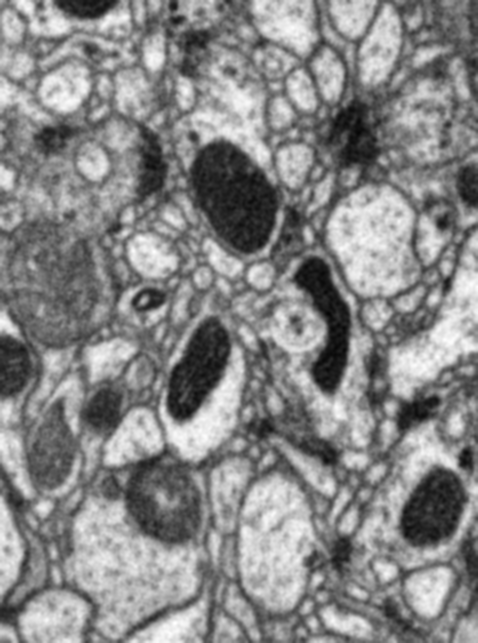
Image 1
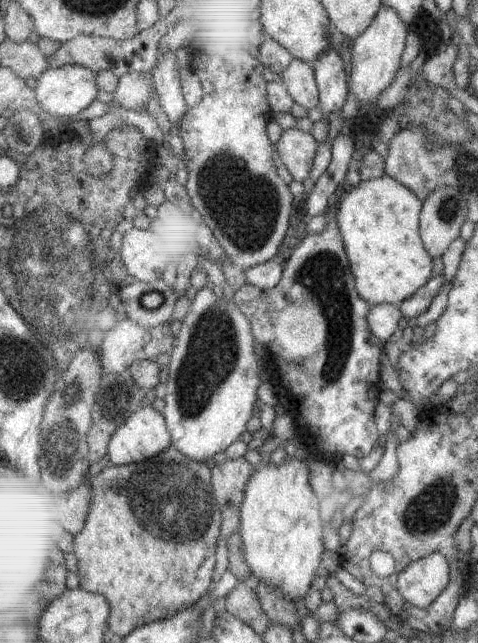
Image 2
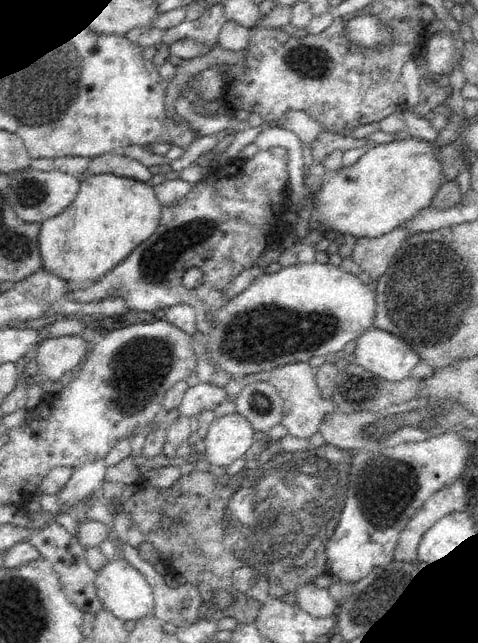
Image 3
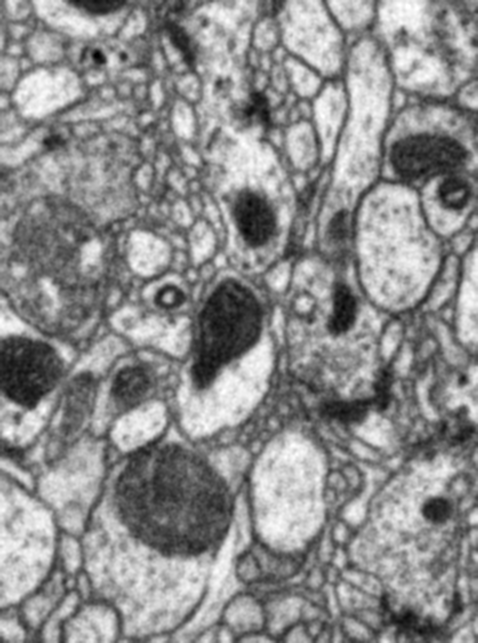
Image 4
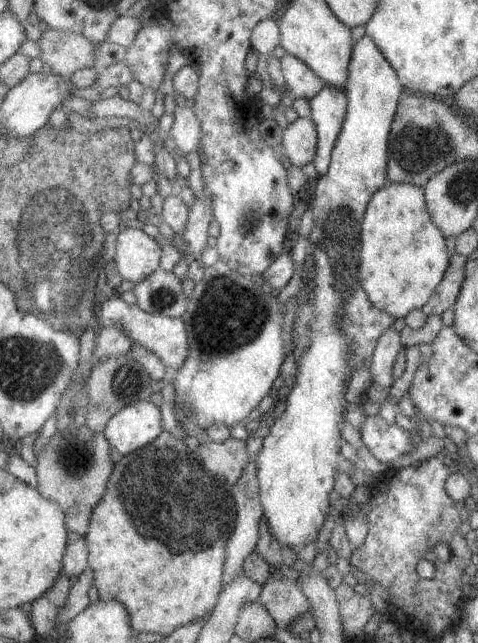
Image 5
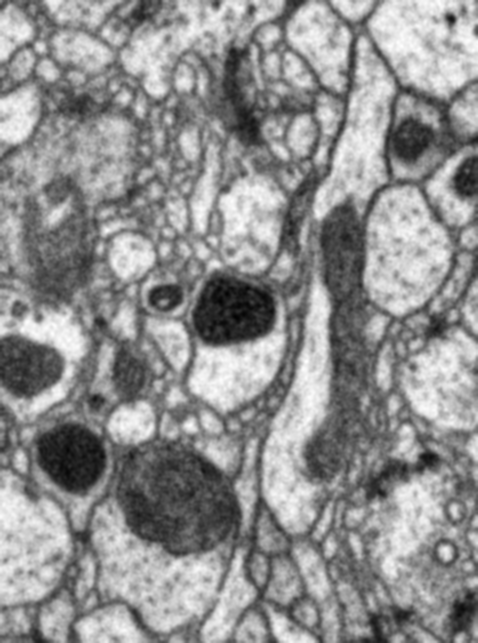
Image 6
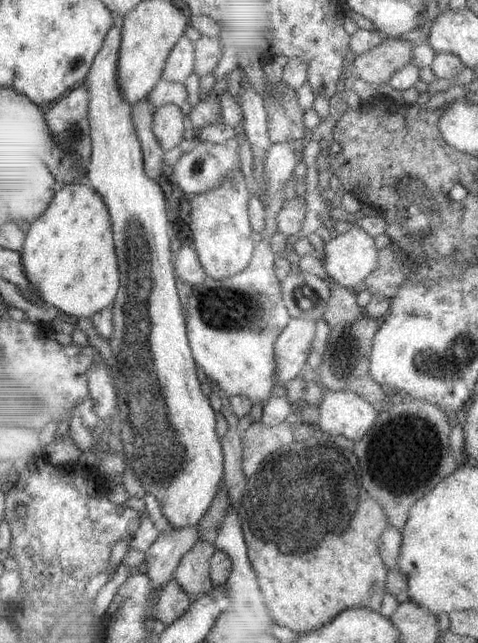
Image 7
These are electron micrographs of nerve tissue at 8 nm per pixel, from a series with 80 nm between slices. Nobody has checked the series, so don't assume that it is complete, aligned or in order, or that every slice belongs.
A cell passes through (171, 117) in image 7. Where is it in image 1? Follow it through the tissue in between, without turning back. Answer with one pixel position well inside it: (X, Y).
(294, 162)

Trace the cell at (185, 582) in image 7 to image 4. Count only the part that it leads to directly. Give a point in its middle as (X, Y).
(285, 610)

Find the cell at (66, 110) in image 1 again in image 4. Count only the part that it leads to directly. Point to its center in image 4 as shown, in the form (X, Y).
(44, 92)

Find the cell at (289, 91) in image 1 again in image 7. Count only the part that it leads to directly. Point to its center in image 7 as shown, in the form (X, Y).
(177, 66)

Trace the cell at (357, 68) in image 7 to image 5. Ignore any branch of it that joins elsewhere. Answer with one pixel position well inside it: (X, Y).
(65, 53)

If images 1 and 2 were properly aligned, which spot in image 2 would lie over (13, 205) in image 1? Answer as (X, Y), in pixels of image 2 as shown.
(13, 199)

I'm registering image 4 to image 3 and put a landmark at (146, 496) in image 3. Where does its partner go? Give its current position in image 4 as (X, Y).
(135, 156)

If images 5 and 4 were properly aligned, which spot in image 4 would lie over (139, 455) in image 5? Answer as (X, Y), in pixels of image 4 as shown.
(141, 452)

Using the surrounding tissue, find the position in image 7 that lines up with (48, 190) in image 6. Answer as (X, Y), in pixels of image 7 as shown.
(427, 190)

